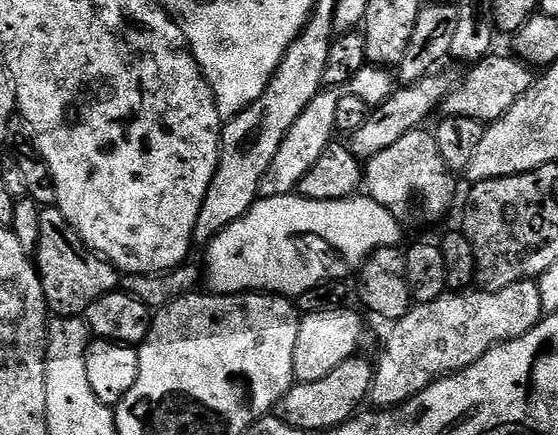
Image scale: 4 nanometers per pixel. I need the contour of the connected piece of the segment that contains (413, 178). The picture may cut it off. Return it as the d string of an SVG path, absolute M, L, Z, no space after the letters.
M417 129L406 133L390 149L382 149L378 157L367 160L363 186L368 198L378 201L401 224L436 223L456 199L456 183L452 178L453 172L444 164L435 134L428 129Z

